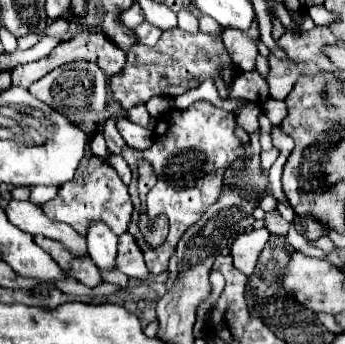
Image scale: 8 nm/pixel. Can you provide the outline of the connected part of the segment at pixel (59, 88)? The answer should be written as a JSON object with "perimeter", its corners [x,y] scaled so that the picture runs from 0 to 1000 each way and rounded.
{"perimeter":[[[200,180],[177,198],[159,198],[119,233],[107,233],[84,267],[125,291],[130,302],[154,308],[165,326],[194,337],[212,355],[235,355],[246,372],[281,372],[287,349],[310,314],[310,227],[293,209],[293,198],[270,180]]]}

